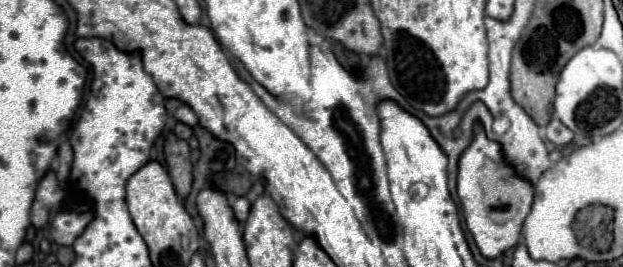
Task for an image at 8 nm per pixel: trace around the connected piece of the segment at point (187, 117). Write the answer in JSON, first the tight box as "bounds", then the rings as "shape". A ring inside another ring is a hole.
{"bounds":[175,104,197,126],"shape":[[[181,104],[179,108],[177,108],[177,112],[175,112],[175,118],[179,120],[179,122],[183,122],[183,124],[189,124],[189,126],[197,126],[197,116],[195,116],[195,112],[187,106],[187,104]]]}

